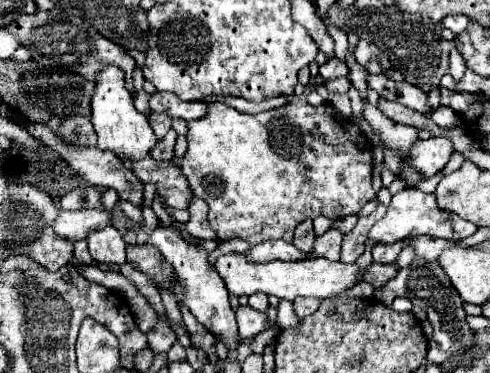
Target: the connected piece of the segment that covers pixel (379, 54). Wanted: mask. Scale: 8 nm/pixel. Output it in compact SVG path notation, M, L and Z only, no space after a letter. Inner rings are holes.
M361 39L355 47L355 59L361 67L367 69L367 73L387 73L393 69L389 57L373 43Z

